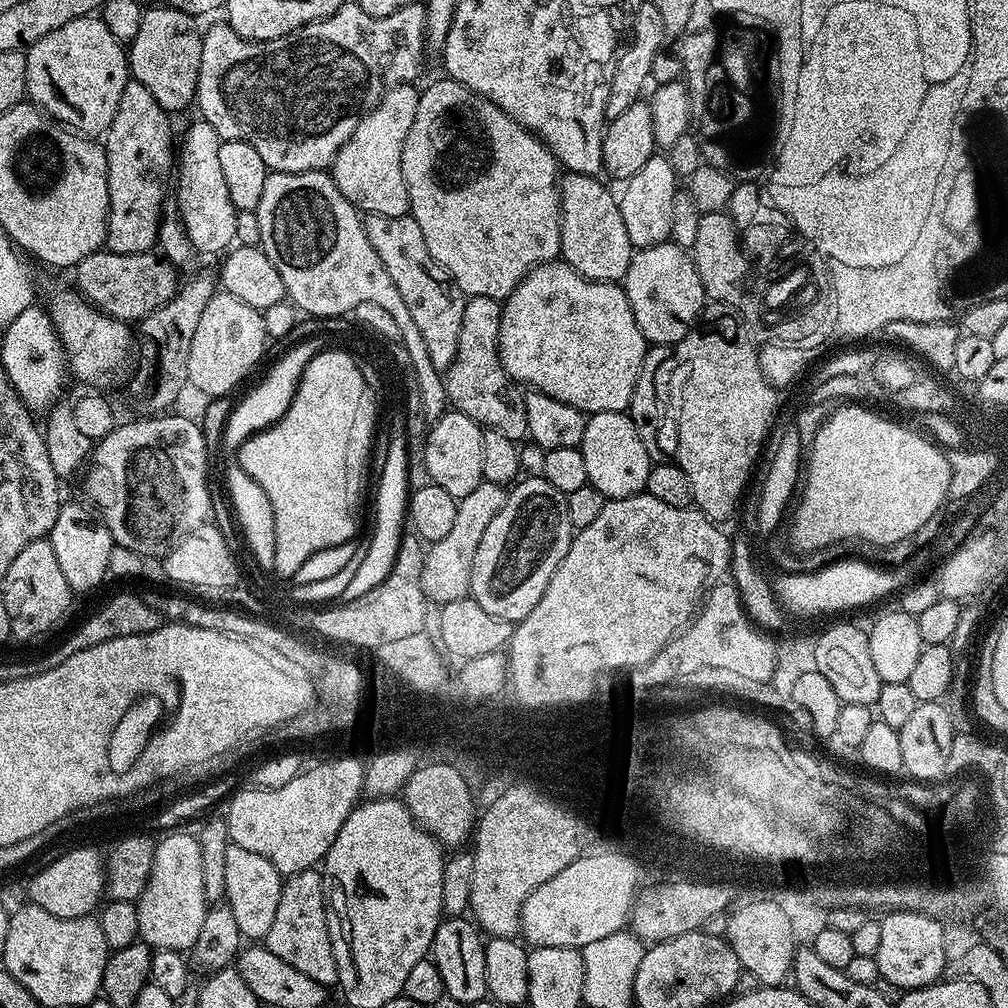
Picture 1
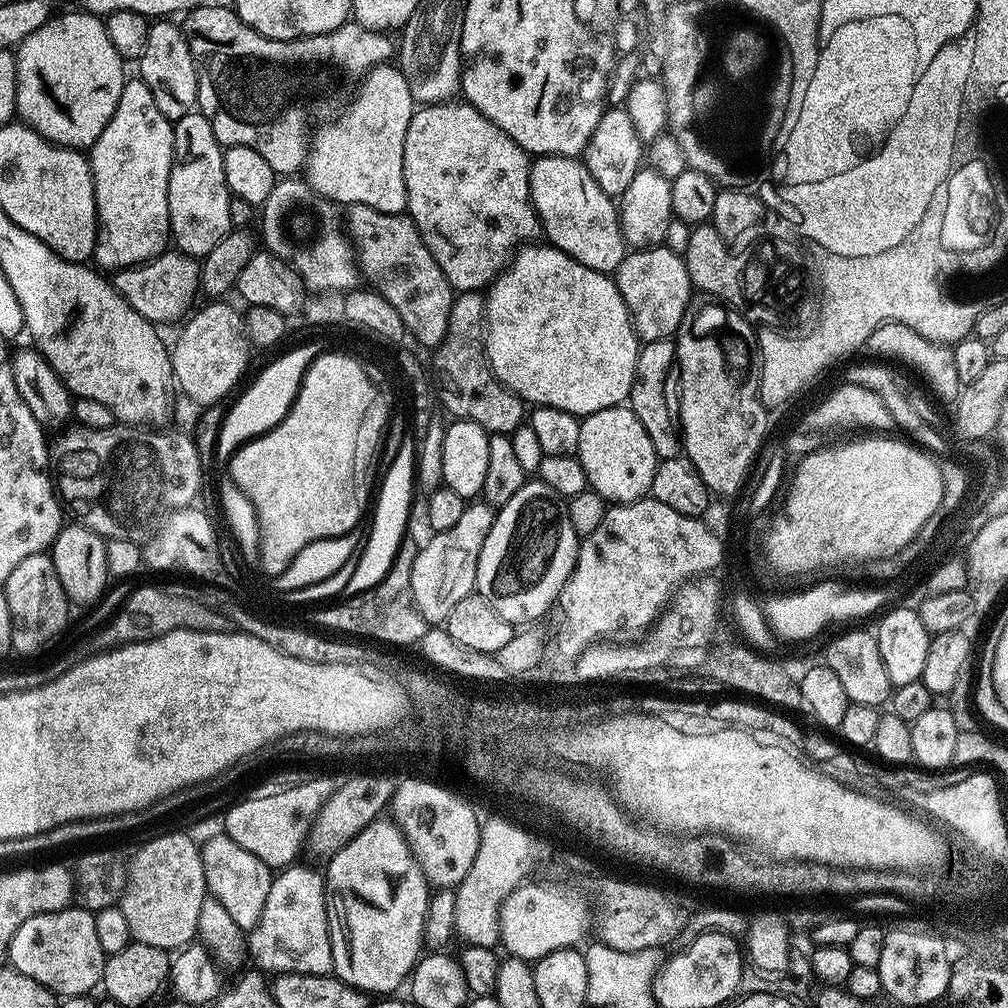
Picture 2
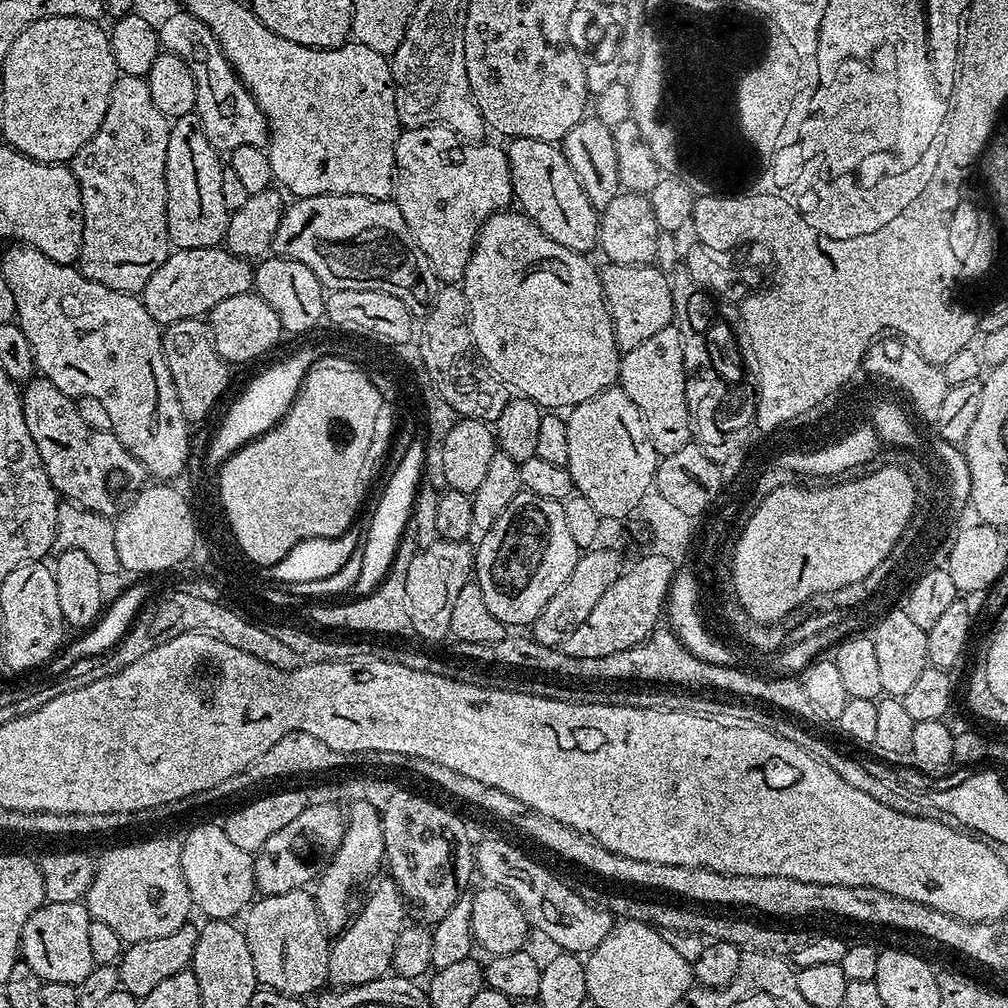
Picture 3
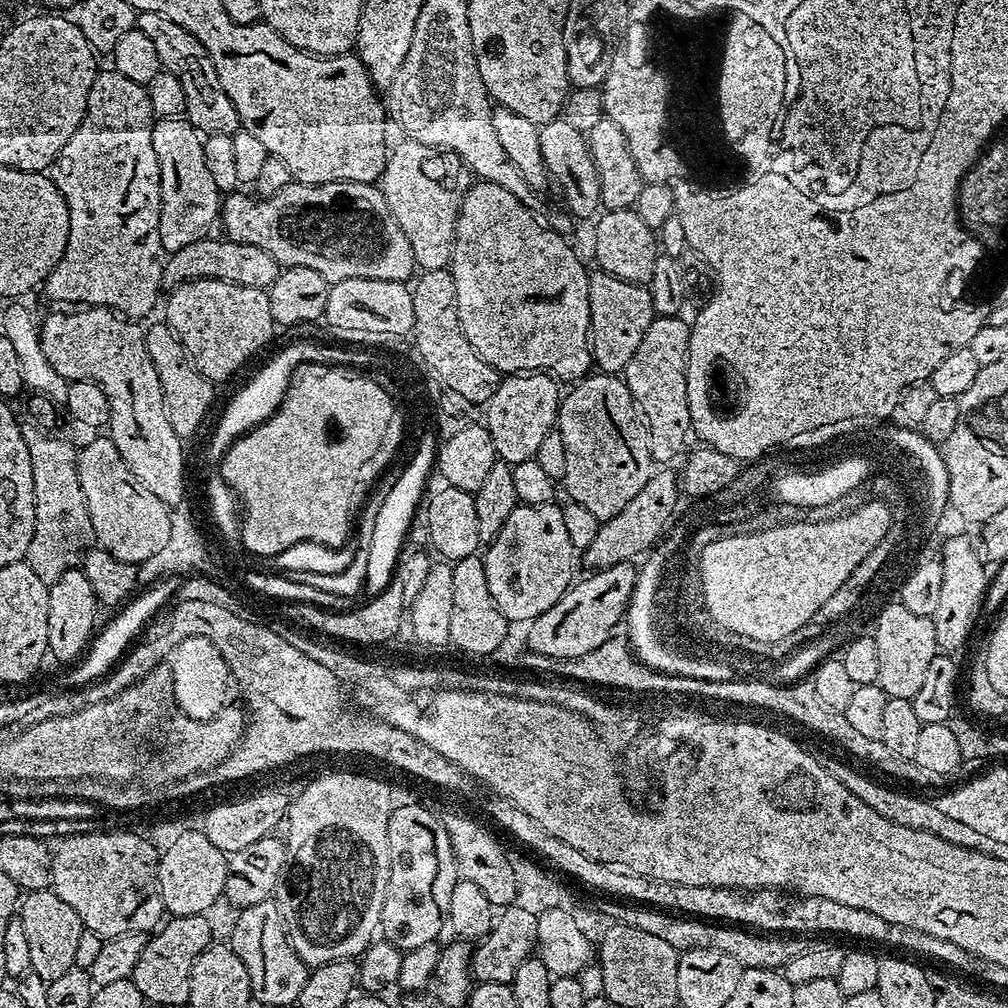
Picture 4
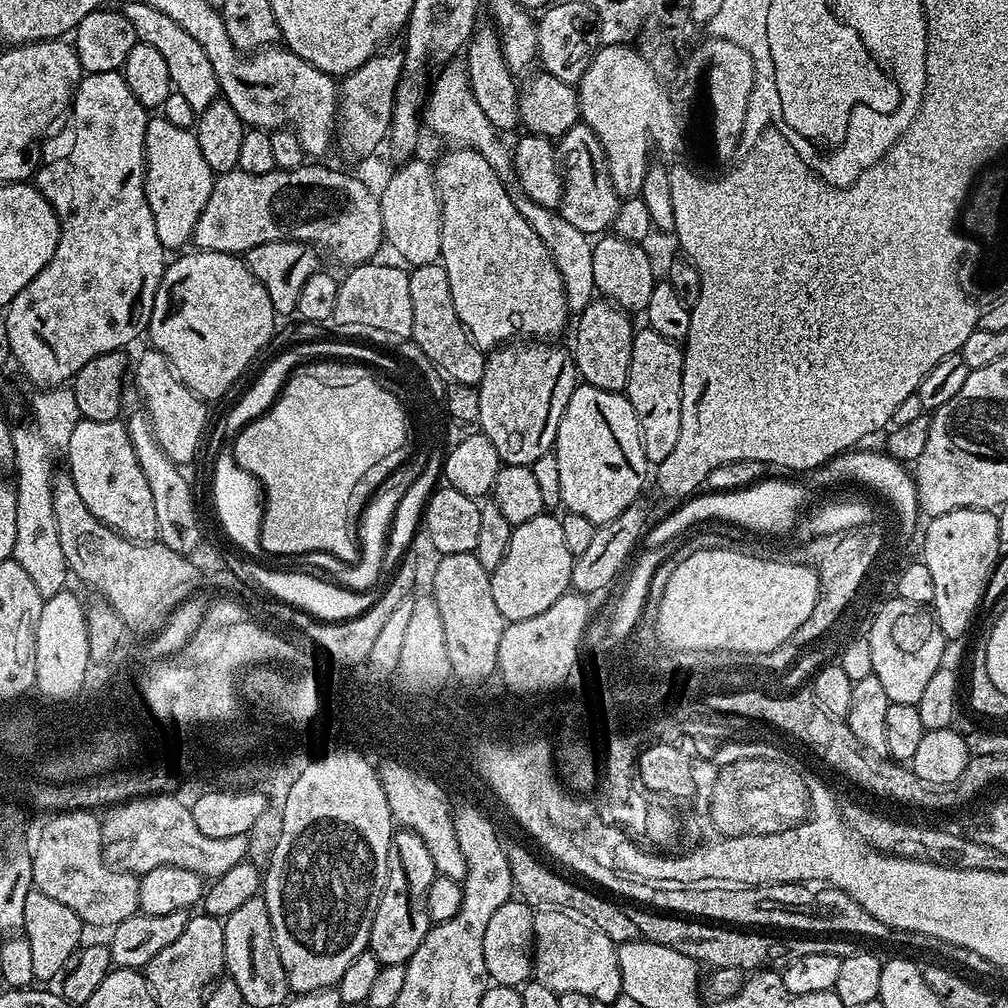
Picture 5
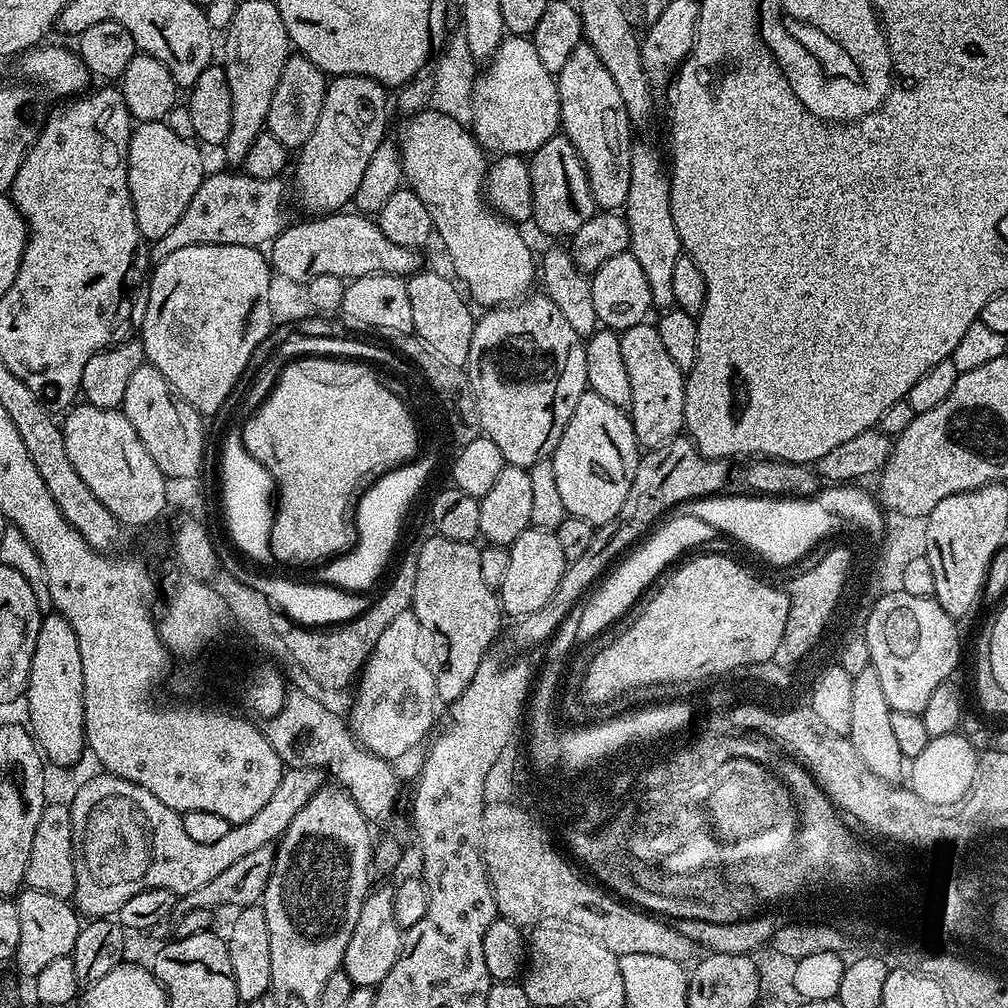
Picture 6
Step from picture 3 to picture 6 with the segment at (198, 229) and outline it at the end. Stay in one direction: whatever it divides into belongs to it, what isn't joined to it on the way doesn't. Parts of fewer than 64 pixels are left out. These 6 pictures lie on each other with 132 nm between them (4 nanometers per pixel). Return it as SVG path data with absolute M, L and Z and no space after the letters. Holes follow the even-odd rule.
M146 120L133 127L128 143L128 185L134 218L145 241L161 240L186 214L190 198L194 198L206 175L204 156L199 150L192 140L178 138L167 122Z

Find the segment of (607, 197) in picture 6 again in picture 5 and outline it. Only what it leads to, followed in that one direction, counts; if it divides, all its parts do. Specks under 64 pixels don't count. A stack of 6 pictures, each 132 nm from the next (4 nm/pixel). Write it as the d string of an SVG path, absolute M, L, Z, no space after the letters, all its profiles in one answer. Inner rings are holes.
M621 42L597 47L590 66L586 66L586 74L582 74L578 85L580 120L590 126L590 130L594 130L604 151L604 161L608 163L608 177L621 198L639 197L642 182L646 182L646 170L653 159L652 143L655 140L668 140L675 126L668 100L665 100L663 92L657 88L652 72L644 66L643 54L631 46L631 43Z

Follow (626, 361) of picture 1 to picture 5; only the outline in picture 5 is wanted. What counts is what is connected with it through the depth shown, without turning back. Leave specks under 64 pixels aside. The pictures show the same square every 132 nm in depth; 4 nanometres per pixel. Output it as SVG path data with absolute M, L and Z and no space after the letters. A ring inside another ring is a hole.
M452 146L447 150L449 152L434 164L436 189L440 195L440 213L442 214L440 260L446 270L446 278L450 278L450 294L454 298L454 310L460 321L464 323L464 329L472 335L472 340L481 350L498 348L517 338L552 338L548 336L558 335L563 330L564 323L568 319L570 320L570 313L562 286L562 274L558 274L558 266L554 266L554 258L550 258L550 250L546 250L542 238L538 238L538 234L534 234L530 222L526 222L526 218L522 218L522 214L518 214L518 206L514 206L514 202L510 202L510 194L506 194L506 185L502 182L502 178L498 178L498 174L494 174L494 166L490 166L490 162L486 162L486 158L482 158L482 154L478 154L473 148L459 146Z

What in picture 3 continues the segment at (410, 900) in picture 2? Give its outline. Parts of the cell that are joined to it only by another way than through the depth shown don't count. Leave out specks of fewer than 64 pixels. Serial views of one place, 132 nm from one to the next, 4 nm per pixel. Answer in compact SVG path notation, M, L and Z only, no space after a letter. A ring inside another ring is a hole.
M384 879L371 889L356 919L331 941L328 954L329 985L336 988L358 986L362 982L377 980L391 969L394 946L398 942L400 931L406 927L406 901L396 887L395 880Z

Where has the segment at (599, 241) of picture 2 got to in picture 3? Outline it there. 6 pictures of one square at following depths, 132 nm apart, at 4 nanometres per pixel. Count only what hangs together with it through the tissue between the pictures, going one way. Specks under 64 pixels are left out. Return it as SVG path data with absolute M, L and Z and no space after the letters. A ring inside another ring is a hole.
M513 136L507 141L506 151L510 174L512 175L512 194L519 211L529 216L554 242L581 254L591 253L591 248L595 249L598 244L598 233L600 231L598 210L582 190L574 170L570 170L563 151L550 140L518 138L517 136Z

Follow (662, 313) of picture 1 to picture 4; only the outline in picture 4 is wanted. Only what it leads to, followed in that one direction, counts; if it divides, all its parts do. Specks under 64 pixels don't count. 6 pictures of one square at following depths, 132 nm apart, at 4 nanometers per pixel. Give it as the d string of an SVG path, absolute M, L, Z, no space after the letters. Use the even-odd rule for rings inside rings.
M592 270L588 273L588 302L592 363L604 374L623 373L634 350L638 350L638 342L642 342L642 334L646 334L646 326L650 326L654 318L648 289L643 284L631 284L622 278Z

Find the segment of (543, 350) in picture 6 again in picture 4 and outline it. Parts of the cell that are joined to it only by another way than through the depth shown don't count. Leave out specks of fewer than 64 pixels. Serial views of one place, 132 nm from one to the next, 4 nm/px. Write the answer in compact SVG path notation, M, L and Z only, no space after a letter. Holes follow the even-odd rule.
M543 372L505 375L486 405L486 411L488 411L486 427L490 438L494 438L494 450L497 457L511 465L533 459L542 438L546 438L546 434L550 434L557 427L561 399L561 385L553 377Z

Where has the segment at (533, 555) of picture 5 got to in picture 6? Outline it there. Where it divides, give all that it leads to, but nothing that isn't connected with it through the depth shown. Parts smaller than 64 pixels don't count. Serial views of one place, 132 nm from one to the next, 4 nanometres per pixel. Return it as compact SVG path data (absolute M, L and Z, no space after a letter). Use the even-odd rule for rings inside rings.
M530 527L508 548L510 566L502 578L498 589L500 607L512 618L526 614L534 614L534 610L542 610L550 602L550 594L558 590L558 582L562 582L565 559L562 546L558 543L555 531L547 528Z

